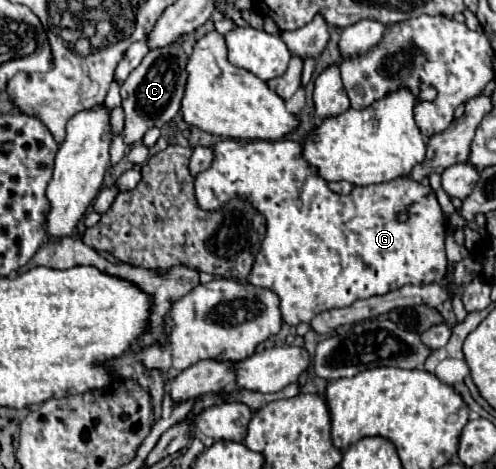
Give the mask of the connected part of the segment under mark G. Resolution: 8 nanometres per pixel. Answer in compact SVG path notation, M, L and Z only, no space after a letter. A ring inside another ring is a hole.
M222 139L218 143L214 143L212 147L214 153L214 161L210 165L210 169L206 169L204 173L200 173L196 177L196 199L198 199L198 207L202 211L220 211L224 205L228 205L232 199L244 199L248 201L258 213L262 213L266 217L266 237L262 241L262 247L254 259L252 271L248 275L248 281L256 287L264 287L274 291L280 297L280 311L282 311L282 319L296 327L300 323L310 323L314 319L314 315L334 309L334 307L348 307L358 299L368 299L374 295L384 295L392 289L400 289L402 285L426 285L426 283L434 283L434 281L442 281L446 275L446 267L448 267L448 259L446 259L446 251L444 251L444 233L446 233L446 223L442 217L442 209L436 201L436 195L430 187L424 187L422 183L416 183L412 179L406 177L398 177L394 181L388 183L378 183L378 185L366 185L366 187L354 187L352 193L348 195L338 195L334 191L328 189L328 183L316 175L314 167L310 167L304 159L302 159L302 145L290 139L280 139L280 141L238 141L238 139ZM398 211L406 211L408 213L408 221L406 223L398 223L396 221L396 213Z

